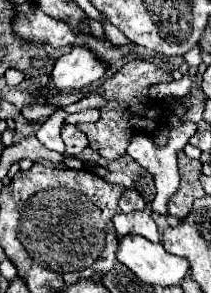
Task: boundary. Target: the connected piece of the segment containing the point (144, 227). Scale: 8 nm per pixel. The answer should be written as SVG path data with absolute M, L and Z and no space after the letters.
M146 204L143 212L135 212L135 214L115 214L113 224L117 230L117 236L123 238L125 234L141 234L143 238L151 240L151 242L159 242L159 232L157 232L157 224L153 222L151 217L152 204Z

